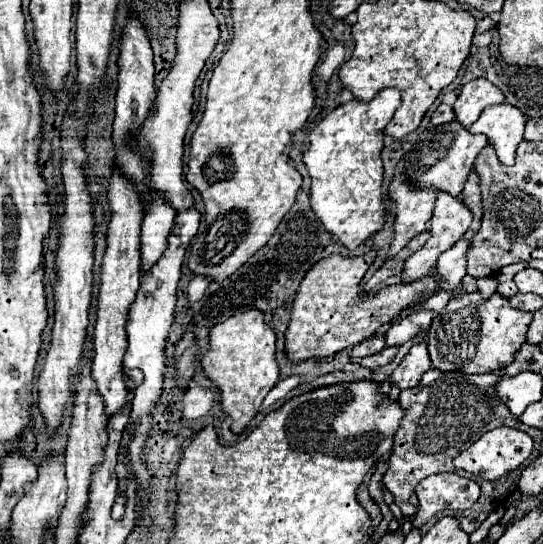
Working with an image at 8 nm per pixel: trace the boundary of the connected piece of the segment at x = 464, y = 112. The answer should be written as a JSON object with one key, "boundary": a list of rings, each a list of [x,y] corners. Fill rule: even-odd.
{"boundary":[[[475,78],[463,86],[459,98],[453,104],[453,110],[455,110],[457,120],[465,128],[469,128],[479,118],[483,108],[501,104],[501,102],[505,102],[505,96],[497,86],[493,86],[485,78]]]}

